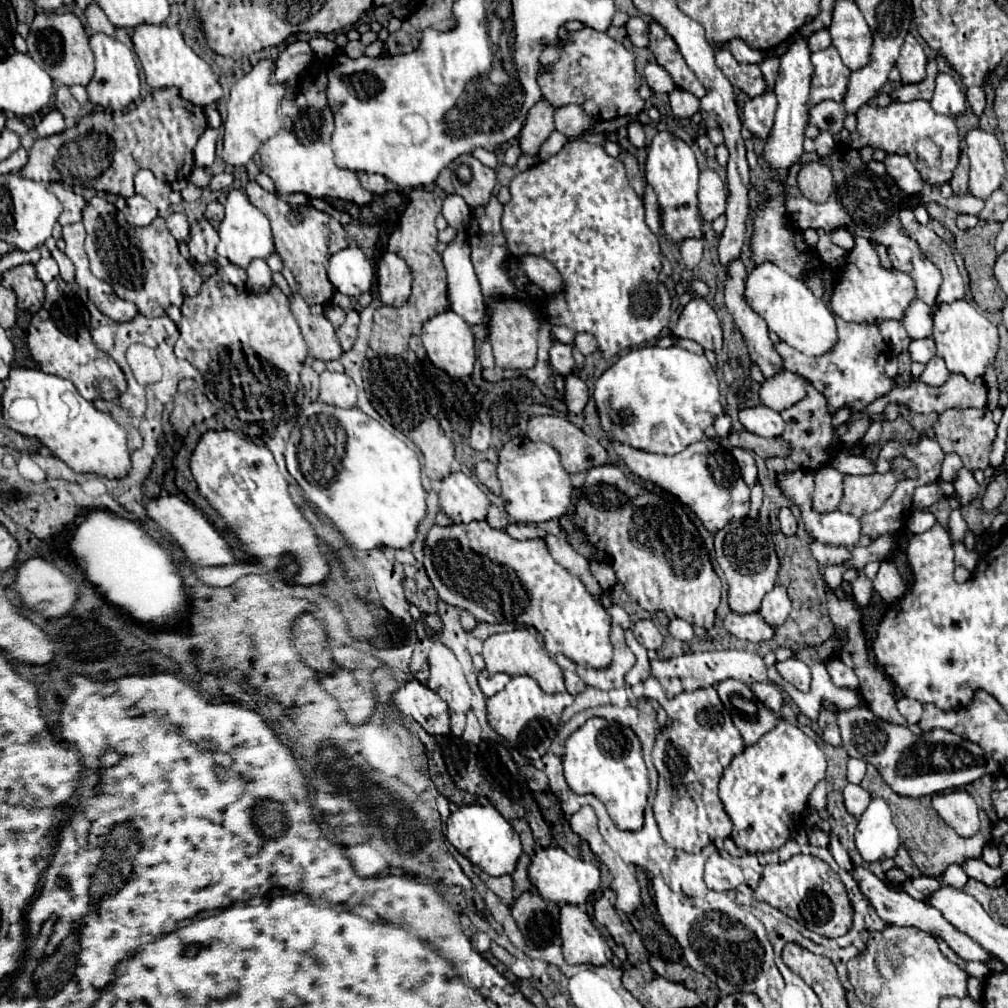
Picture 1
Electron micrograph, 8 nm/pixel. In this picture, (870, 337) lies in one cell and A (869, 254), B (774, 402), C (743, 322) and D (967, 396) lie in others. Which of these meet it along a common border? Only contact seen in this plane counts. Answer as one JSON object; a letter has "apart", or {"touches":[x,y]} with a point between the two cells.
{"A":{"touches":[853,321]},"B":{"touches":[795,372]},"C":{"touches":[779,356]},"D":{"touches":[878,397]}}

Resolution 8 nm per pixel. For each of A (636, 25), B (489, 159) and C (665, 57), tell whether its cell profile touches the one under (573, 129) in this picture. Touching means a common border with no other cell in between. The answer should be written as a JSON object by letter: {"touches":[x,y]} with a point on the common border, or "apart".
{"A":"apart","B":"apart","C":"apart"}

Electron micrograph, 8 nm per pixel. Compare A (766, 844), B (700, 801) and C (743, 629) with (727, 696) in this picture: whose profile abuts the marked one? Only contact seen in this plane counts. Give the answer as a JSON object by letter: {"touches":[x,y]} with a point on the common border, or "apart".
{"A":{"touches":[765,732]},"B":{"touches":[730,715]},"C":"apart"}

